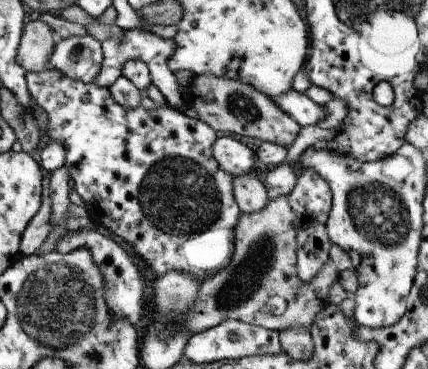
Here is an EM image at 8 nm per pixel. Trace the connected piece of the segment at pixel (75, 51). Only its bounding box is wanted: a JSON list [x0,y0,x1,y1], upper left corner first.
[49,33,102,84]

